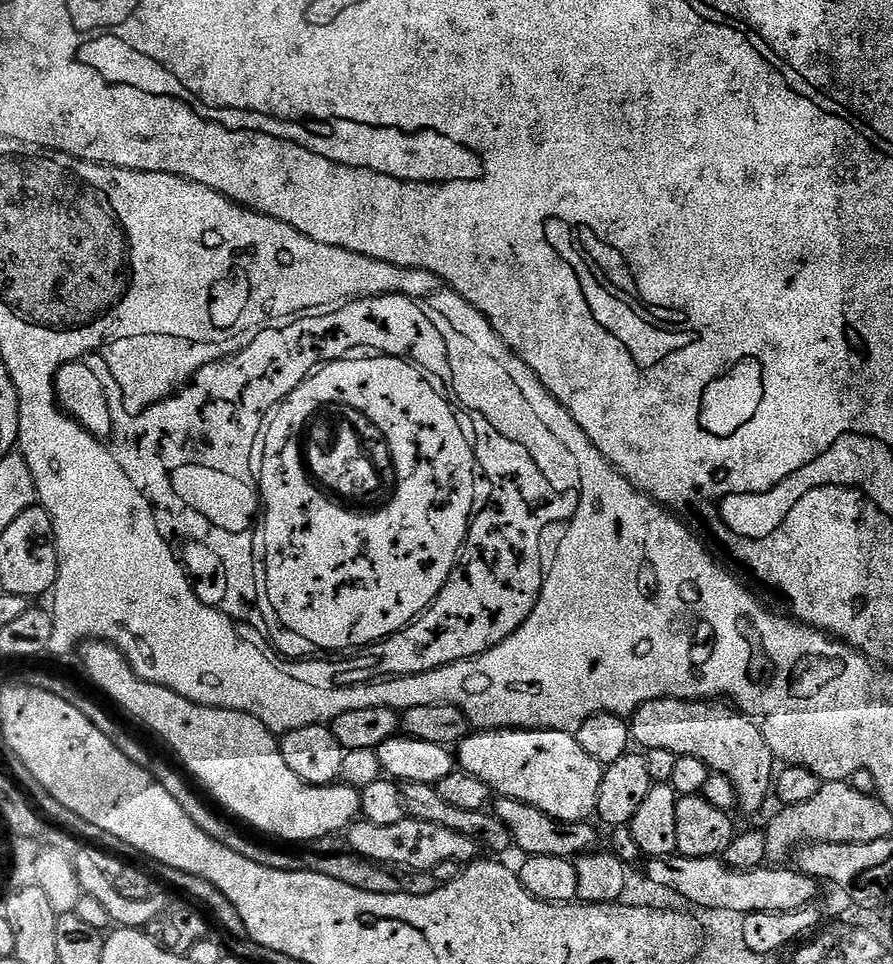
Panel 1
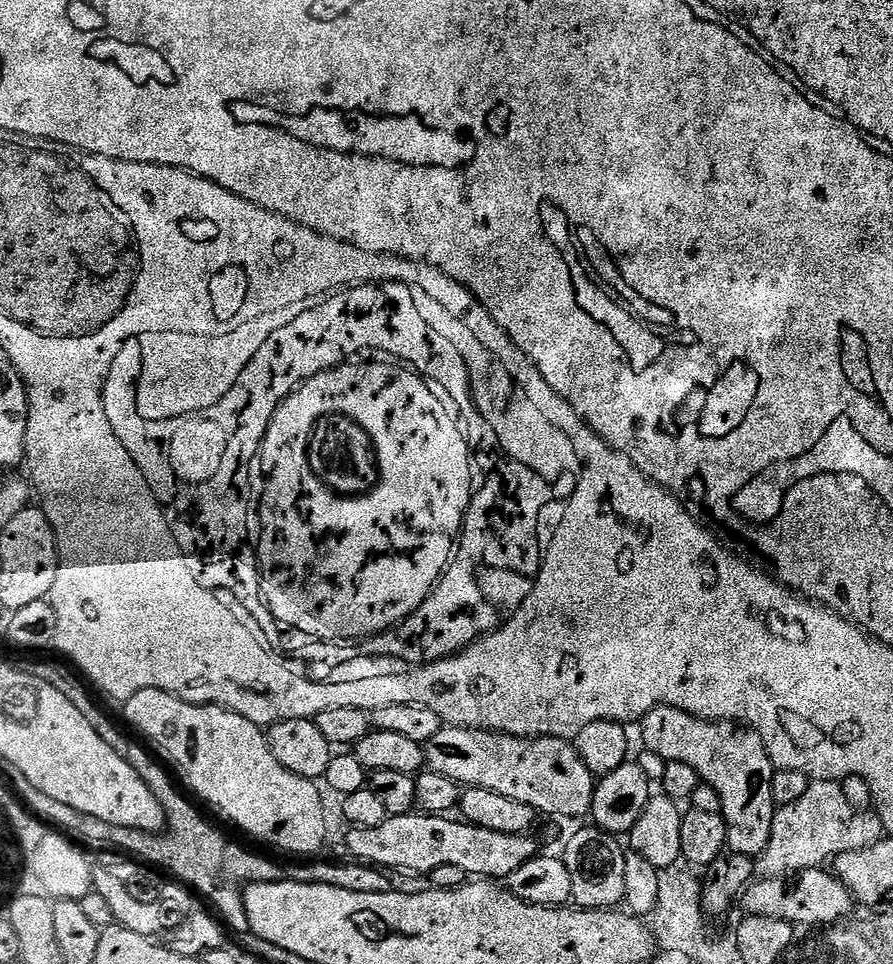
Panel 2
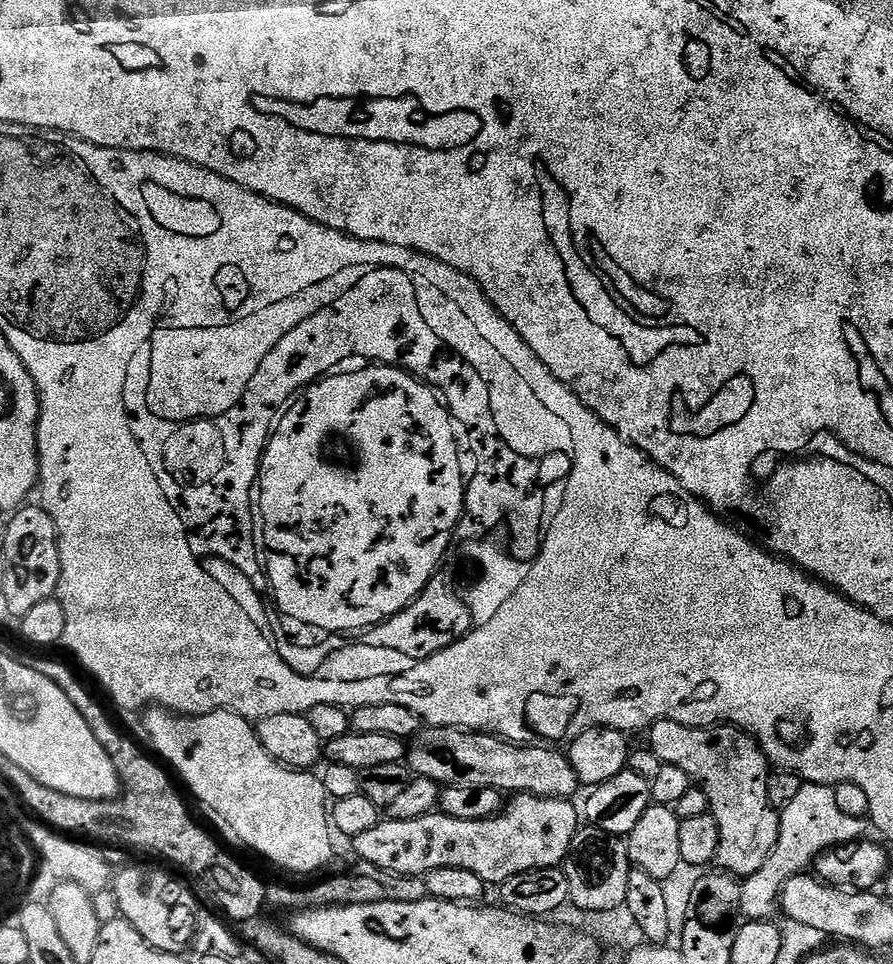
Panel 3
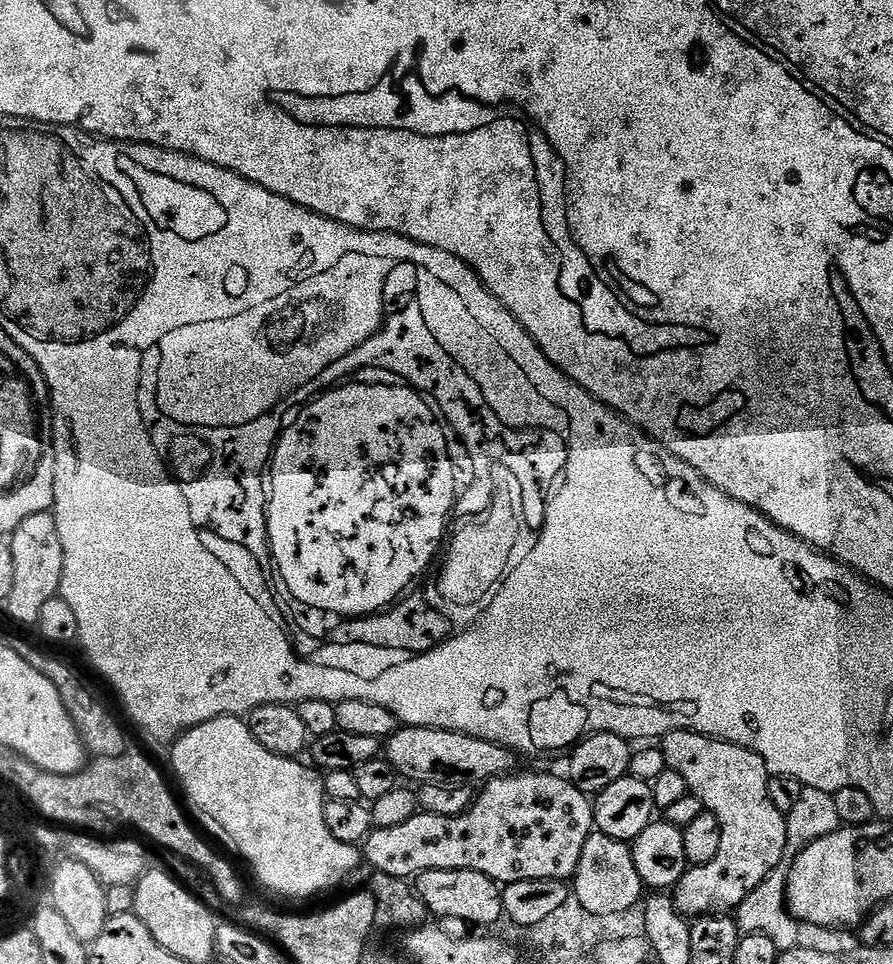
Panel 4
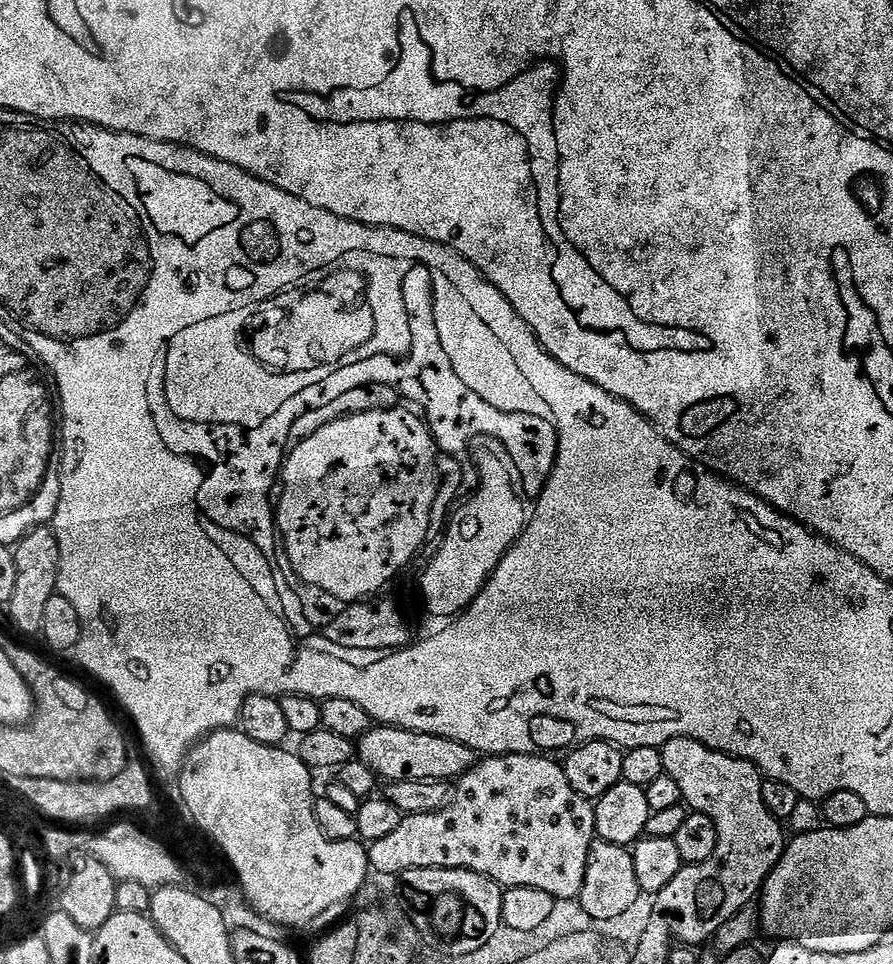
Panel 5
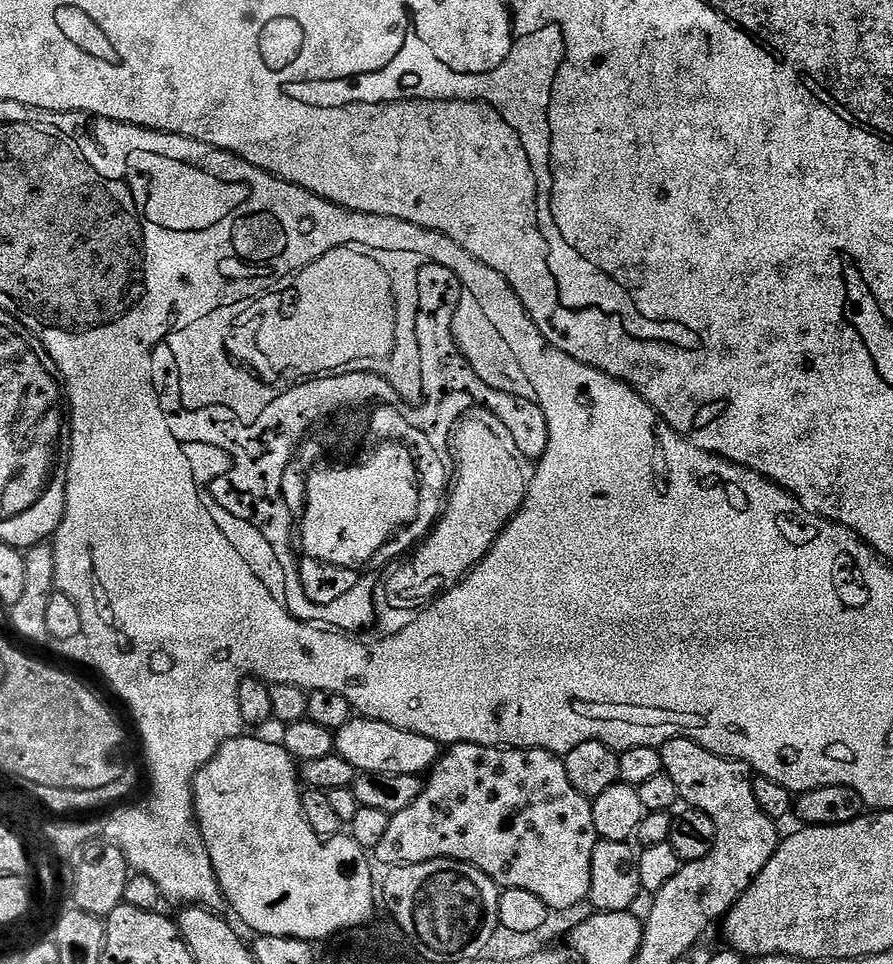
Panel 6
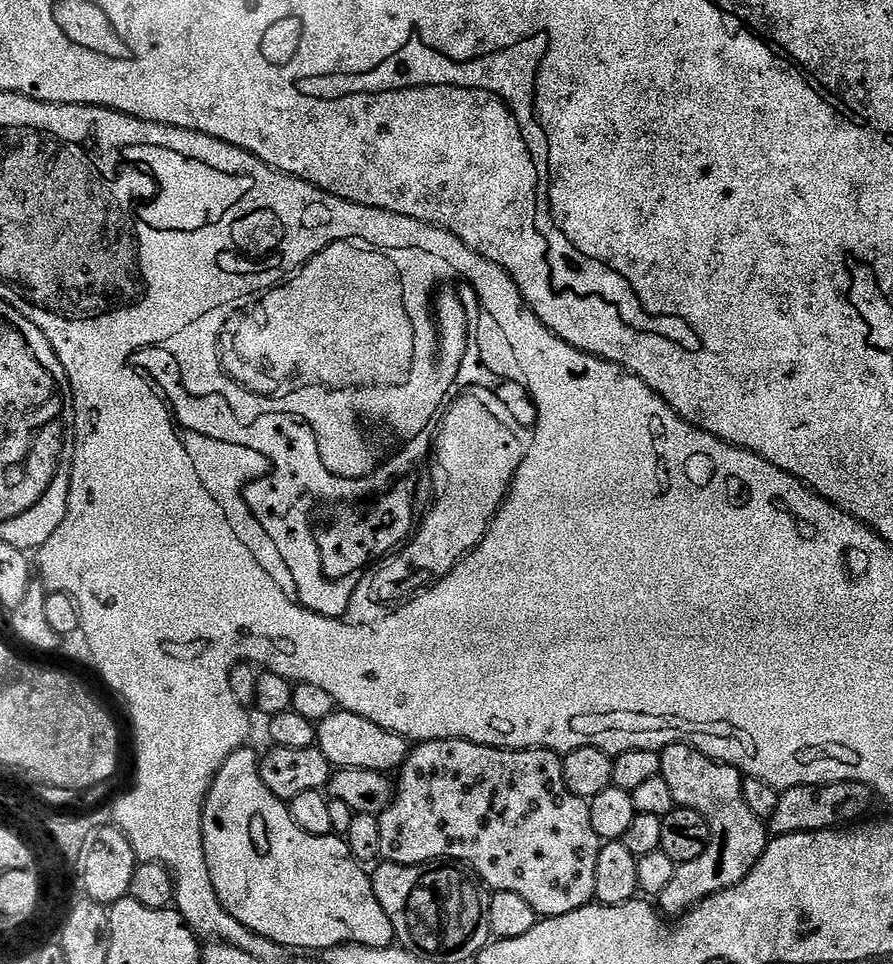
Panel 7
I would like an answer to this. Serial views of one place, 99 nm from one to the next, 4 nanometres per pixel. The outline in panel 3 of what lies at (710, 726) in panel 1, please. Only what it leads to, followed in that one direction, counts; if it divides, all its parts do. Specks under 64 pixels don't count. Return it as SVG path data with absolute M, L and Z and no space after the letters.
M659 720L657 724L647 729L647 736L647 747L651 748L654 754L658 754L661 764L679 766L691 778L693 785L701 788L706 794L706 798L710 798L710 811L718 822L720 831L720 845L715 863L723 871L737 878L753 876L755 872L762 870L762 862L766 862L766 858L770 858L770 854L778 842L780 813L770 804L767 794L770 765L759 744L748 733L731 726L695 728L694 726L682 726L682 722L673 720Z

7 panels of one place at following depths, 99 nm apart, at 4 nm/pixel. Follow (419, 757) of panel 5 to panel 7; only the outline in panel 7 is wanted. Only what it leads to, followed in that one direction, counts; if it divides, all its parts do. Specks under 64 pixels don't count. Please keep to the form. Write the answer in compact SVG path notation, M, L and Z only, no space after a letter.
M343 710L332 712L330 718L316 724L316 747L322 750L322 754L326 754L333 769L357 768L385 774L395 773L402 767L410 751L409 741L404 737L388 732L358 714Z

